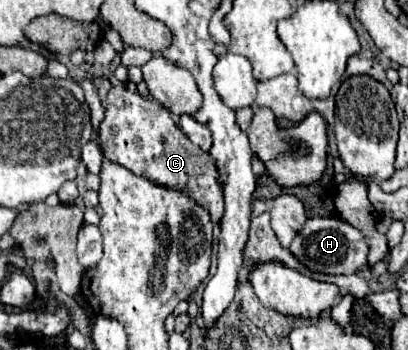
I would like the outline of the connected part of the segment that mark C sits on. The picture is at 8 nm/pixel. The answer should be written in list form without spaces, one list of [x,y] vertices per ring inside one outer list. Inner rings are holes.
[[[113,86],[107,96],[105,120],[99,126],[99,148],[109,162],[121,164],[129,172],[159,186],[189,194],[189,198],[209,210],[211,222],[223,218],[223,190],[211,154],[189,142],[181,128],[171,120],[169,110],[159,102],[145,100],[137,92],[129,92],[125,86]]]

